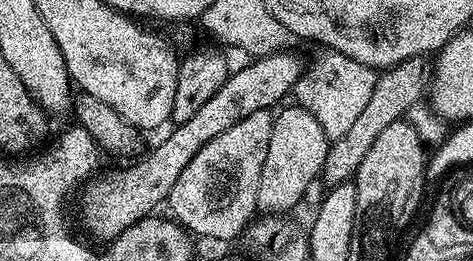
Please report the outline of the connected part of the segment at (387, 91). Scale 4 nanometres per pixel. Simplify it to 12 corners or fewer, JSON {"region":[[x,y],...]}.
{"region":[[424,57],[377,76],[368,104],[325,150],[327,186],[353,180],[383,128],[421,102]]}

